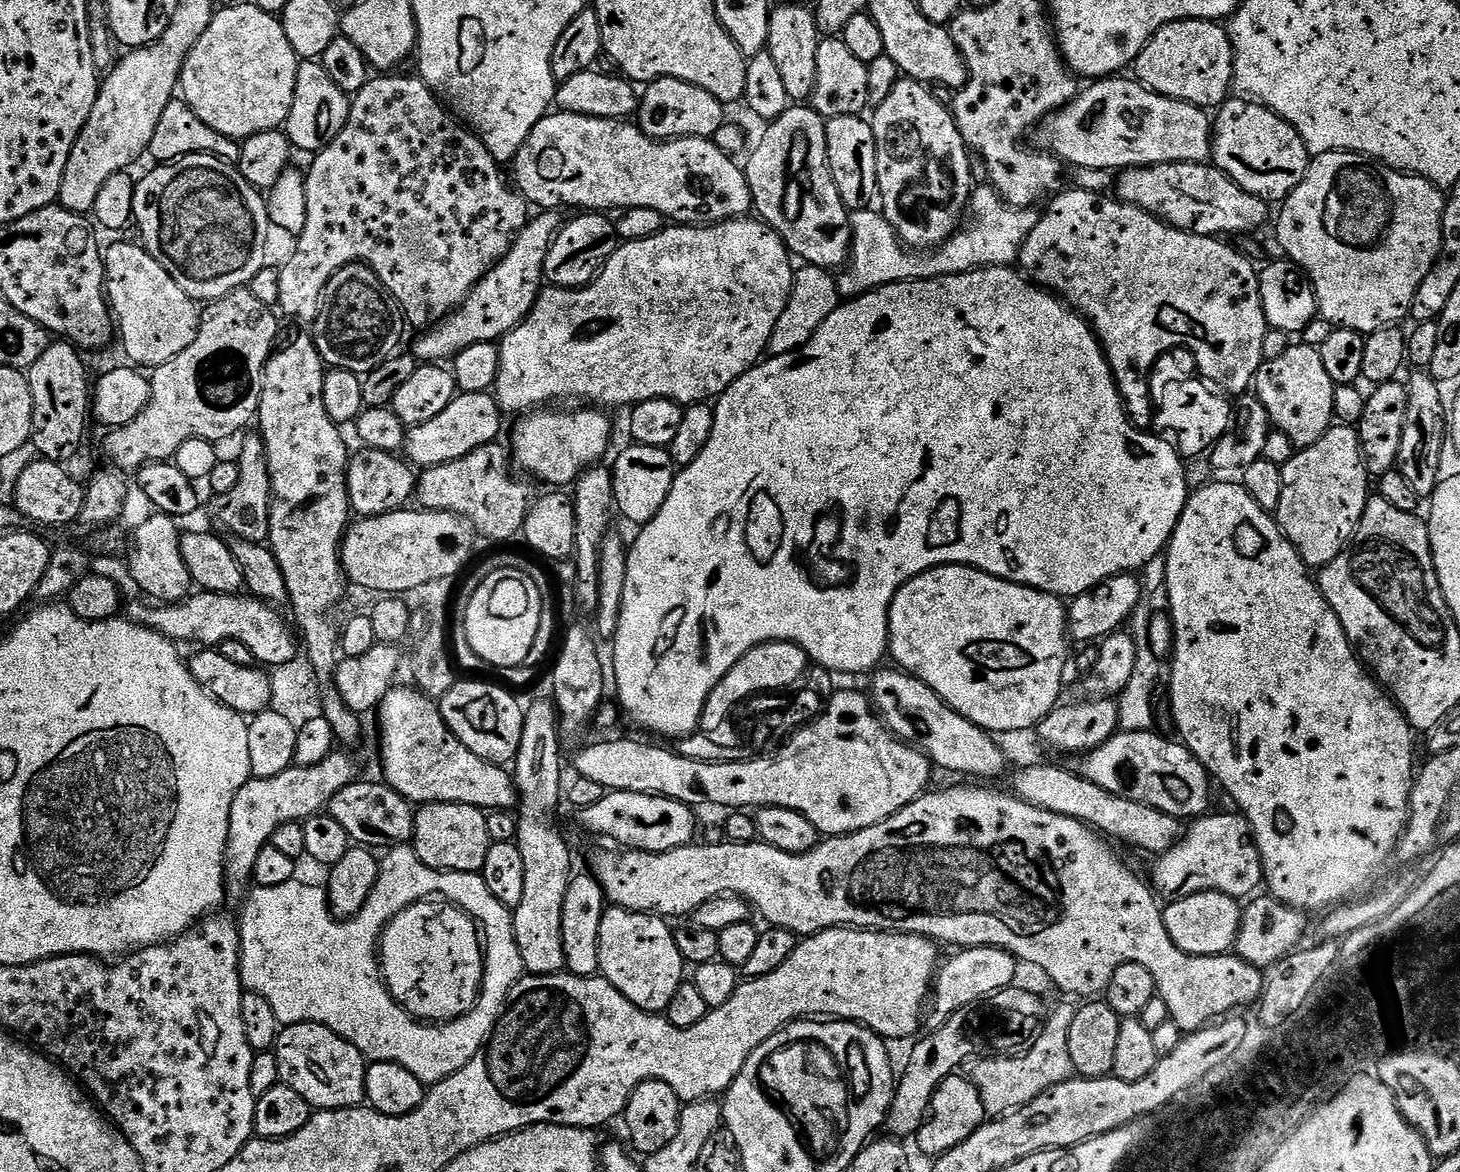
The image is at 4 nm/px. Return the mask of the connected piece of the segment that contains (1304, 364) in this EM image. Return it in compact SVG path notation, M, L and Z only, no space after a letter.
M1293 343L1282 358L1265 360L1256 372L1254 396L1265 407L1271 427L1286 434L1297 449L1309 448L1333 427L1337 384L1322 366L1319 347Z

